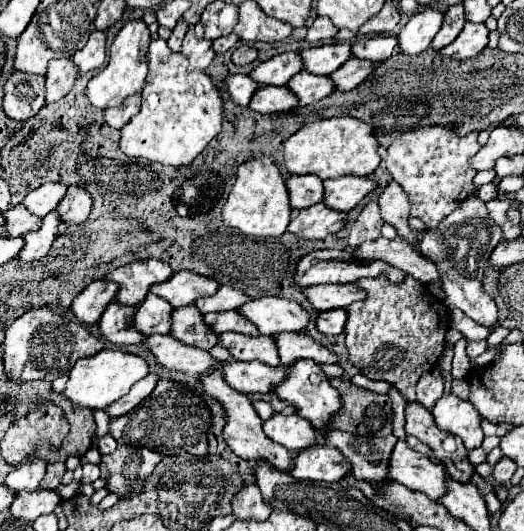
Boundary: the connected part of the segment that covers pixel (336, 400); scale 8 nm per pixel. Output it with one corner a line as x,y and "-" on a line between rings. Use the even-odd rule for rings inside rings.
299,360
295,362
293,366
287,368
287,380
281,382
277,388
275,388
275,394
279,398
283,398
285,402
293,404
297,408
297,414
307,418
315,430
319,434
325,434
325,430
329,428
331,424
331,418
335,414
339,414
339,410
343,408
343,402
341,402
341,396
339,392
329,384
329,378
325,376
325,372
321,370
319,364
311,362
311,360
-
317,376
317,378
315,378
-
315,378
315,380
313,380

